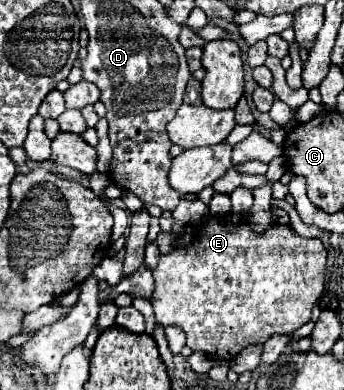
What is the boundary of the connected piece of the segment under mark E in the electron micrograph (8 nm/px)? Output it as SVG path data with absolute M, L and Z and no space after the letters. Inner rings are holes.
M229 215L225 217L209 217L203 223L195 223L195 225L187 225L183 237L179 239L179 247L173 249L167 255L161 255L157 269L153 271L155 277L155 291L153 291L153 309L155 309L155 319L159 325L167 327L167 325L179 325L185 335L187 335L187 347L191 347L193 351L203 351L209 357L215 359L223 359L223 361L231 361L233 357L237 357L237 353L241 349L245 349L247 345L261 345L265 343L271 335L291 335L295 329L299 329L301 325L305 325L311 319L311 309L313 305L319 301L319 297L323 295L325 289L325 265L327 265L327 251L323 247L323 243L319 239L307 239L307 237L299 237L297 233L293 233L287 225L279 225L275 223L267 233L257 235L251 231L251 227L247 223L239 223L233 225Z

